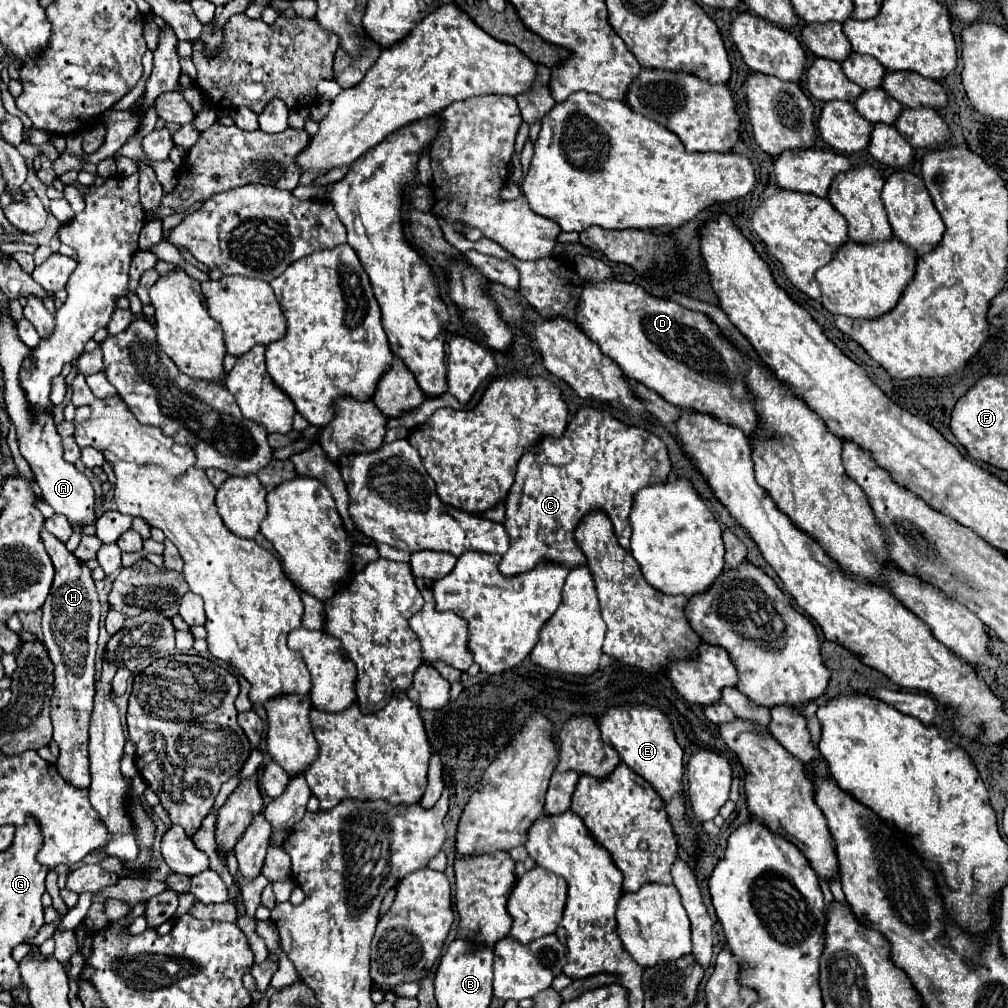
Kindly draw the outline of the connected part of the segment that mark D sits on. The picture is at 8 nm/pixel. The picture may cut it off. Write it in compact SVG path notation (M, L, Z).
M607 278L603 282L583 280L577 296L577 324L579 328L607 354L611 360L619 364L627 378L633 378L647 388L661 394L667 402L679 408L693 408L699 412L709 412L717 416L721 422L739 426L747 436L759 436L759 420L753 408L753 398L743 384L743 374L747 366L741 354L729 346L719 336L717 326L701 312L693 312L677 302L667 298L651 296L643 286L635 282L625 282L617 278Z

